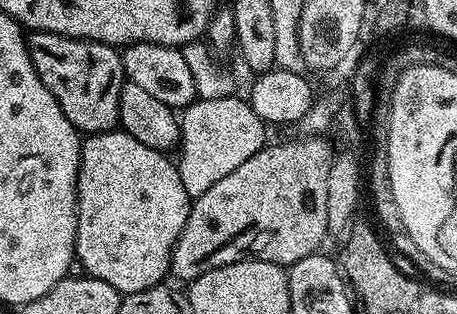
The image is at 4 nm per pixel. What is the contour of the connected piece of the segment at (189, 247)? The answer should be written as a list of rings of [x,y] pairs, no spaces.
[[[323,136],[304,137],[297,139],[298,141],[280,141],[277,145],[268,143],[252,155],[246,162],[239,164],[230,175],[225,175],[218,183],[210,187],[205,194],[195,198],[192,203],[192,210],[186,219],[186,223],[182,227],[182,235],[178,235],[176,246],[172,252],[172,268],[171,276],[177,277],[183,283],[190,283],[194,279],[198,279],[198,275],[202,275],[206,271],[214,271],[214,267],[226,267],[230,263],[238,263],[239,261],[265,261],[266,263],[274,263],[275,265],[290,266],[298,263],[298,259],[306,259],[306,255],[317,252],[321,248],[320,245],[324,241],[324,236],[330,232],[327,217],[327,184],[329,182],[329,174],[331,163],[334,156],[334,148]]]

